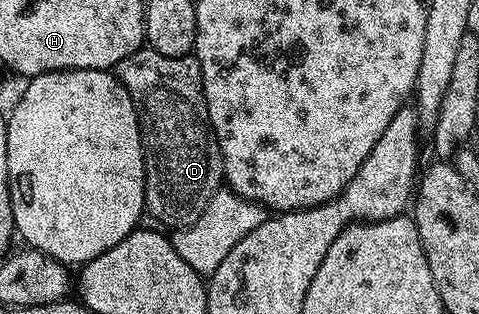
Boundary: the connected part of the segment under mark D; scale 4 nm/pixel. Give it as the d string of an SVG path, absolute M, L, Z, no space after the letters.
M144 47L138 49L133 55L129 55L125 59L121 59L121 63L115 66L113 70L116 77L123 82L123 86L129 91L129 95L135 104L135 110L139 116L139 134L143 140L143 162L145 163L145 209L148 214L152 213L160 226L166 227L168 230L174 231L184 229L193 223L197 223L197 219L201 219L201 211L205 211L205 207L209 203L209 199L224 184L223 176L223 156L219 150L219 144L215 138L215 133L211 129L211 120L209 119L209 111L205 103L205 95L203 94L203 76L201 75L201 67L199 60L194 55L185 57L170 57L169 55L161 55L156 49Z

